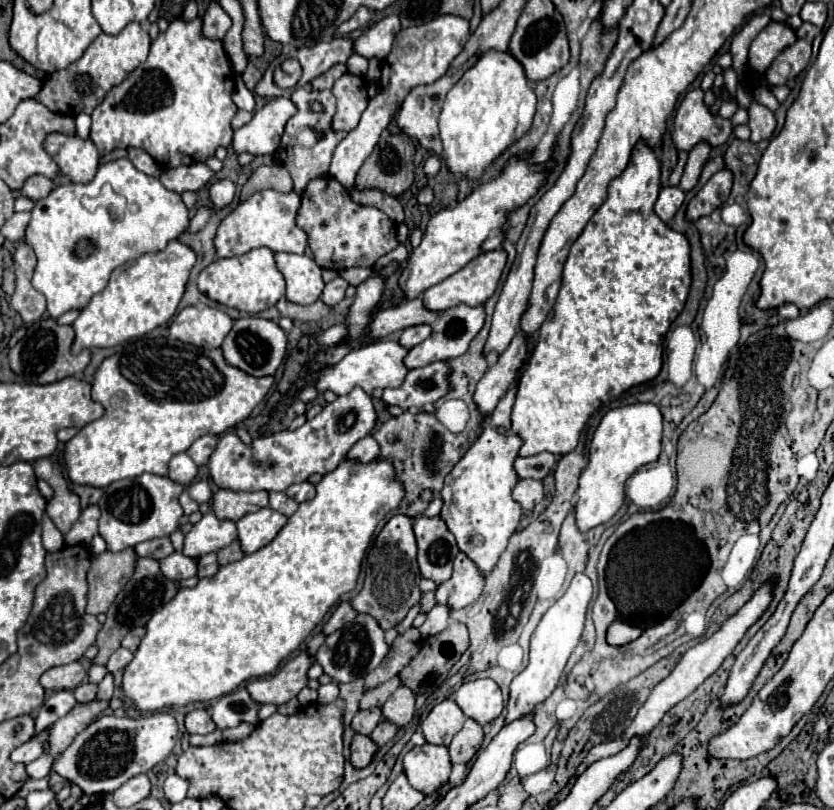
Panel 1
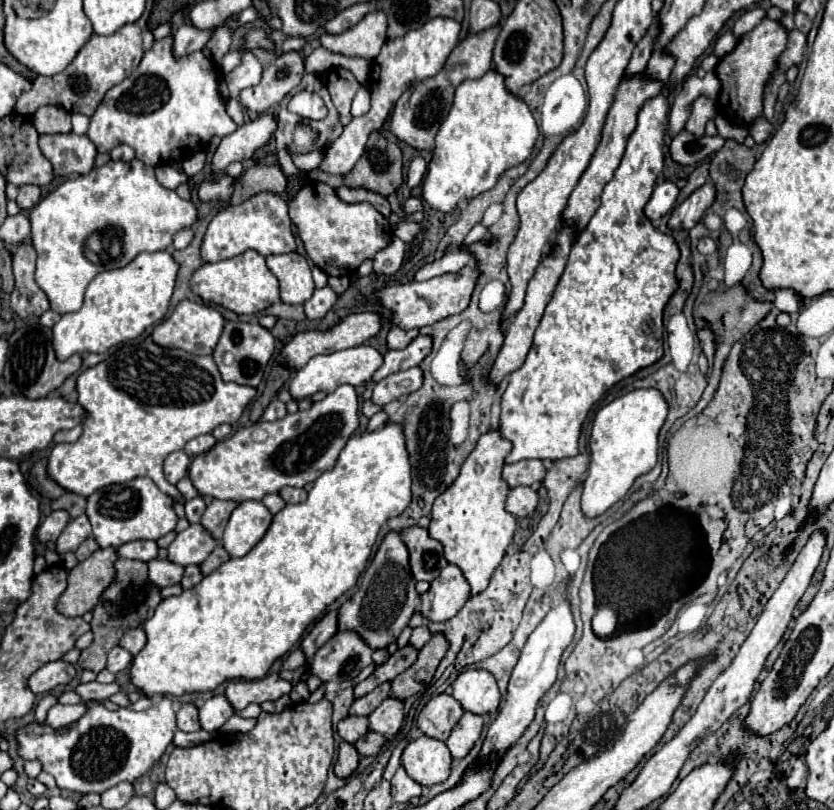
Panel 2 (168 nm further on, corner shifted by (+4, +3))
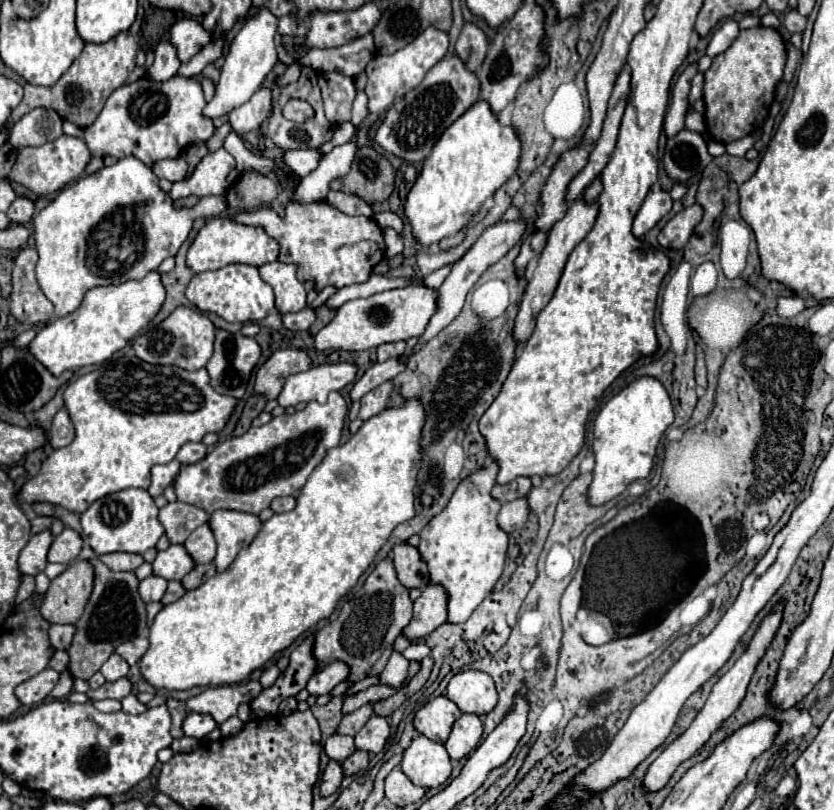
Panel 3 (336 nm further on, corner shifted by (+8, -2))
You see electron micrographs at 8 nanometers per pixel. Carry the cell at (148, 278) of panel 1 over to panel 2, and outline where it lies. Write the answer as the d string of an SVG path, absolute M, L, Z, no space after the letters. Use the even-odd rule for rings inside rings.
M142 252L126 268L116 268L98 274L84 294L84 304L78 312L64 314L52 326L52 348L58 360L68 360L72 354L96 352L140 336L148 326L158 324L170 306L170 296L176 280L178 264L168 252Z

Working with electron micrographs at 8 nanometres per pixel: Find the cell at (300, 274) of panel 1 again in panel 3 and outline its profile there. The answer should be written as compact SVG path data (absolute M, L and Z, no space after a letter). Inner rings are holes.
M280 261L266 263L260 267L260 277L272 285L280 313L296 313L306 307L306 289L296 277L296 265Z

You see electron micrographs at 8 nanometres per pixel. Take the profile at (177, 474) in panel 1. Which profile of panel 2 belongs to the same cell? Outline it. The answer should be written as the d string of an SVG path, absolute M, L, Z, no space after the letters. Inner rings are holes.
M178 450L178 452L172 452L166 460L164 460L164 476L170 484L176 484L180 478L186 476L188 472L188 466L190 466L190 458Z

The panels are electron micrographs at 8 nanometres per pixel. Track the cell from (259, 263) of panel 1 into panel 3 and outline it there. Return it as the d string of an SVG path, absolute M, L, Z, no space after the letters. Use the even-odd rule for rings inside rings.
M226 265L216 271L196 273L186 287L186 297L200 311L218 313L222 319L230 323L246 323L246 321L262 321L270 311L274 311L274 291L268 283L264 283L258 275L258 267L252 265Z

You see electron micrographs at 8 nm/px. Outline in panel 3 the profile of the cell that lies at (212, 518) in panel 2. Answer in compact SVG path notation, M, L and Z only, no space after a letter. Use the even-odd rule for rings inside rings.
M206 523L194 529L194 533L190 533L190 537L186 539L184 547L188 549L196 563L210 563L216 555L216 539L210 525Z

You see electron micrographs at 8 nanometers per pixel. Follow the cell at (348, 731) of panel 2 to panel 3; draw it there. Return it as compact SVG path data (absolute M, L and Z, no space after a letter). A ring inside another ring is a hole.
M334 733L328 737L328 741L324 743L324 751L330 759L334 761L344 761L346 757L350 757L350 753L354 753L354 739L350 735L340 735L340 733Z

